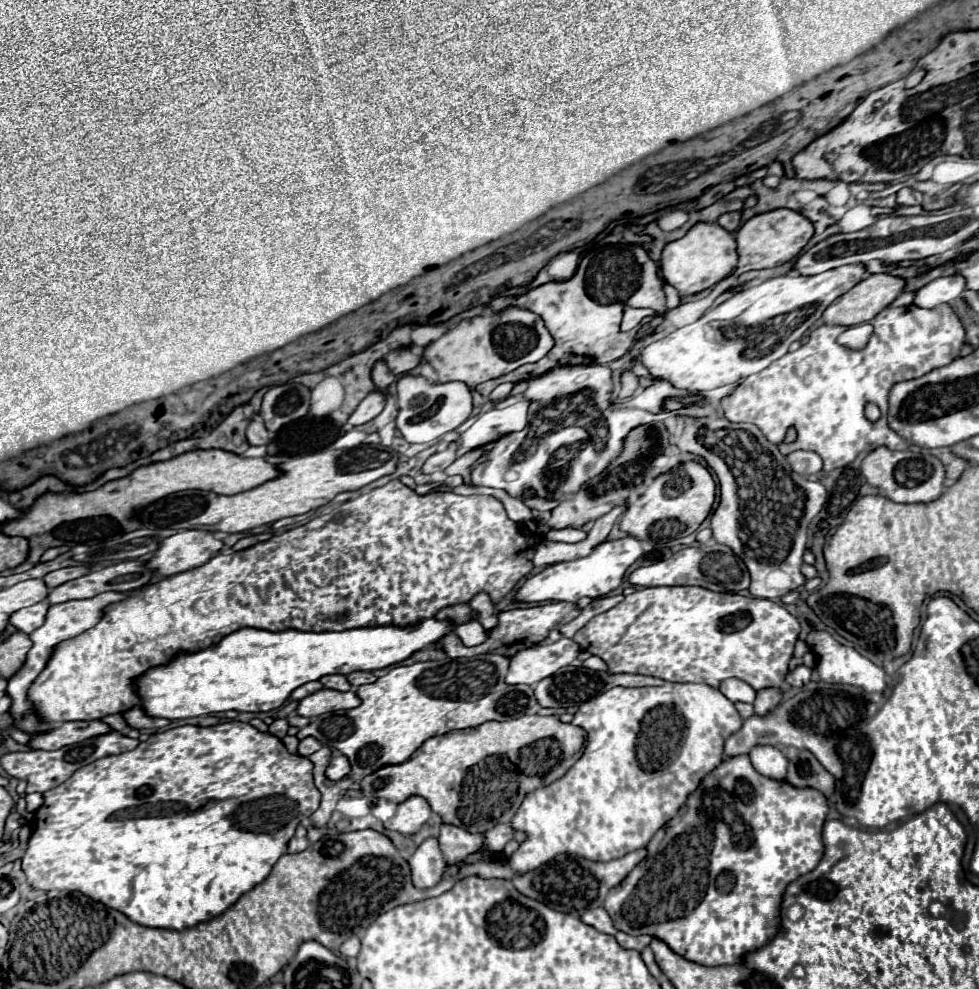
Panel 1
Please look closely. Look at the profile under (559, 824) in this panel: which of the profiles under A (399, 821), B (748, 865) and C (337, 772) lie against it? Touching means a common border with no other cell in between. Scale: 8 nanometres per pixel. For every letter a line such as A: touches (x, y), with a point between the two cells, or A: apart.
A: apart
B: touches (683, 802)
C: apart

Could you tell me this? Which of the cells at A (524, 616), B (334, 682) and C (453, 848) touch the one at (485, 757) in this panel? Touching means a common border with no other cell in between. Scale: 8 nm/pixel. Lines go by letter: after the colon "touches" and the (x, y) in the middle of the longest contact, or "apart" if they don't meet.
A: apart
B: apart
C: touches (462, 828)

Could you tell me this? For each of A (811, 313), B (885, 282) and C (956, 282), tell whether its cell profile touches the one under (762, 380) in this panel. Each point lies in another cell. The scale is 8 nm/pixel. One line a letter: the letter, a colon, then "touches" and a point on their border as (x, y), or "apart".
A: touches (764, 368)
B: touches (832, 325)
C: touches (929, 308)

